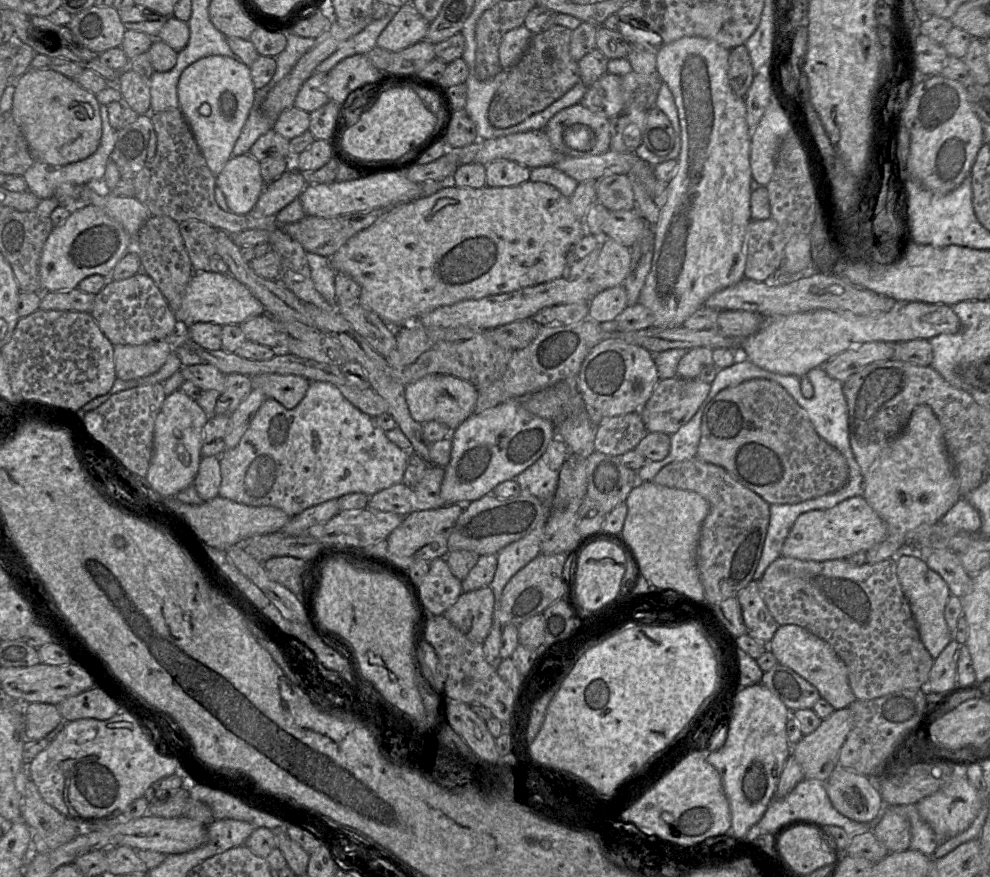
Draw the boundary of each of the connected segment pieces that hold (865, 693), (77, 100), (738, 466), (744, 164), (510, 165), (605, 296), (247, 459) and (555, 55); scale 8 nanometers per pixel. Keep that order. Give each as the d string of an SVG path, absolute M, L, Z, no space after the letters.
M780 556L773 561L758 582L760 594L775 621L781 625L798 625L826 641L842 659L848 668L848 681L853 694L857 699L874 699L888 693L903 689L926 688L929 673L934 659L922 644L919 633L912 616L909 604L903 594L897 577L897 558L892 556L876 564L865 563L862 566L849 564L845 559L826 561L804 561L790 557Z
M31 67L14 80L14 87L11 115L26 139L34 162L64 166L86 159L97 150L102 120L96 94L57 71Z
M751 379L721 390L706 406L696 458L724 468L768 504L797 504L834 493L848 482L845 457L816 432L807 412L778 383Z
M683 37L669 44L663 45L656 53L657 75L671 90L678 112L681 128L681 149L677 172L667 183L667 200L661 209L658 221L653 227L653 258L650 271L640 292L638 303L648 308L654 316L653 327L678 327L698 309L715 292L733 286L744 277L747 257L747 228L751 221L750 214L750 181L752 179L750 166L750 129L747 125L746 105L744 98L740 98L732 91L728 80L728 59L730 50L723 48L715 41L701 37Z
M499 159L486 165L486 186L509 187L530 180L528 167L517 162Z
M623 285L600 291L589 302L588 318L596 323L614 321L628 307Z
M310 381L309 388L304 397L291 409L285 408L273 398L266 398L254 415L239 443L234 448L225 450L220 455L221 484L219 496L250 506L273 506L283 510L292 517L311 506L331 499L337 499L348 493L361 492L371 496L394 484L401 483L407 465L408 454L408 451L401 449L391 442L387 438L385 431L374 424L373 418L349 402L335 385L329 382Z
M553 25L532 36L527 50L518 63L507 71L505 81L496 91L488 119L495 128L508 128L521 123L531 115L545 110L581 82L578 62L570 55L571 29Z

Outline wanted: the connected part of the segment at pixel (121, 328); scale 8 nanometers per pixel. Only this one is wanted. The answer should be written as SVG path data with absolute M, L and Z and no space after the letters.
M146 273L118 281L108 281L95 295L91 316L113 345L141 345L164 340L180 329L162 292Z

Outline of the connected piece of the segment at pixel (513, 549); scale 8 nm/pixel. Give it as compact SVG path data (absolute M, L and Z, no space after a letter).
M545 524L537 526L523 538L516 540L497 553L497 568L490 584L496 602L500 601L508 581L521 568L541 553Z

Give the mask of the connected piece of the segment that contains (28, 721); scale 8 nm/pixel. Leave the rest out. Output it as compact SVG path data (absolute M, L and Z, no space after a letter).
M32 702L24 706L25 736L28 740L45 738L62 721L56 705Z

